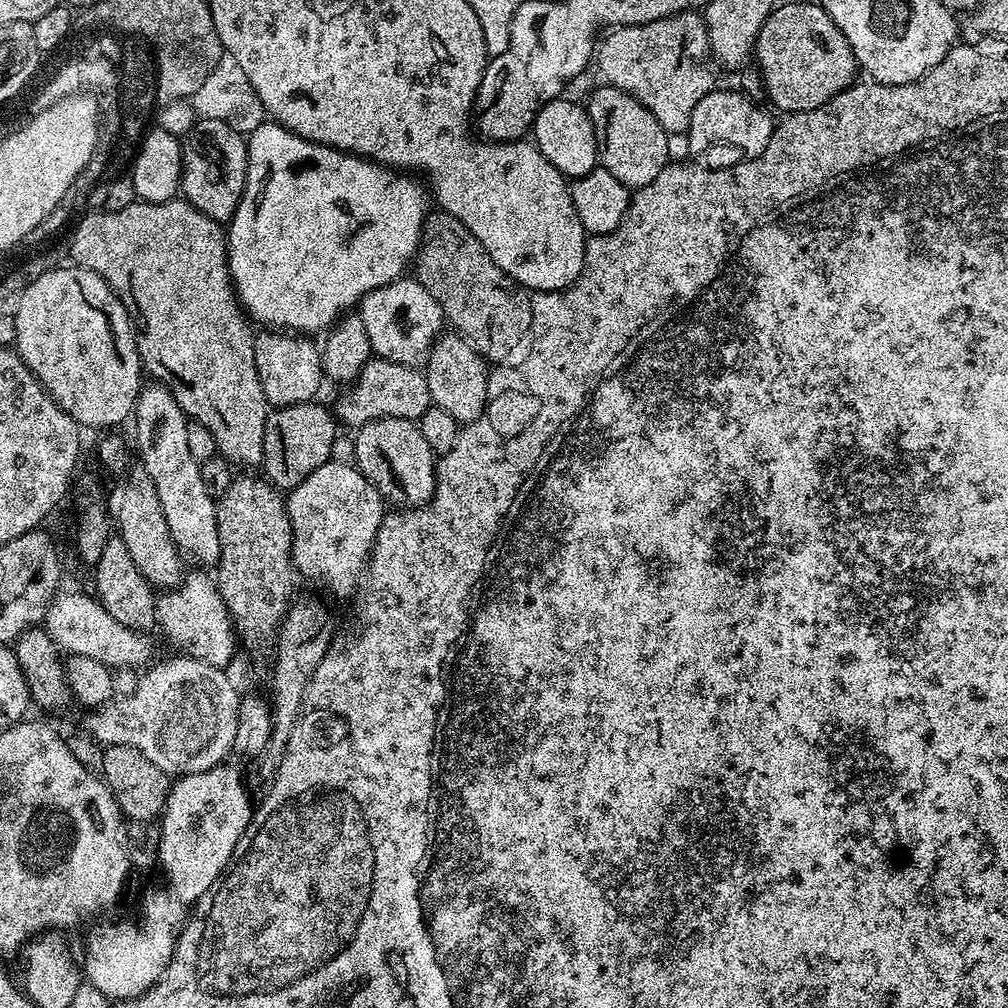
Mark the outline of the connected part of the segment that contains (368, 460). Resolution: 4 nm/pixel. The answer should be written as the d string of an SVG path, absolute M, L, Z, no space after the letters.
M378 418L361 426L356 436L356 464L360 467L359 475L368 480L384 497L385 501L396 506L423 506L436 493L437 457L430 450L426 438L422 438L419 423L406 418Z

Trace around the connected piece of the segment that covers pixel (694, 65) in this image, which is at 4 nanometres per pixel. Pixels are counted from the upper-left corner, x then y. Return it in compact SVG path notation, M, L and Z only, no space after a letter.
M696 10L676 12L654 22L616 26L608 34L605 40L603 37L599 41L598 51L594 56L595 66L600 67L601 74L608 79L605 81L611 87L621 88L626 94L642 102L642 106L646 106L646 110L650 110L650 114L658 118L658 126L662 126L669 137L683 137L690 126L690 114L694 114L694 106L698 106L698 102L702 102L702 98L706 98L706 94L717 87L716 76L712 73L714 64L710 59L708 28L704 25L703 15Z

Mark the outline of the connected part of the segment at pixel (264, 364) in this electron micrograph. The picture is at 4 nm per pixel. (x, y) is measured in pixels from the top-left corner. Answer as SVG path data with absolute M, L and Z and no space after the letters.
M264 330L253 339L254 366L258 370L258 378L262 382L262 394L267 398L273 409L306 404L317 399L316 391L322 381L322 369L320 366L320 348L312 345L311 339L300 334L285 334L280 330Z

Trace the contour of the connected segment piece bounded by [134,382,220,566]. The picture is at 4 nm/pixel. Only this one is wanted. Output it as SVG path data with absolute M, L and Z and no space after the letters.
M148 382L136 398L135 420L136 448L140 451L138 460L144 465L146 474L154 478L154 490L158 490L158 502L162 502L162 514L166 514L166 526L170 526L177 549L187 559L189 556L200 564L219 564L216 500L208 493L201 461L192 456L188 437L190 421L182 406L178 406L174 394L165 384Z

